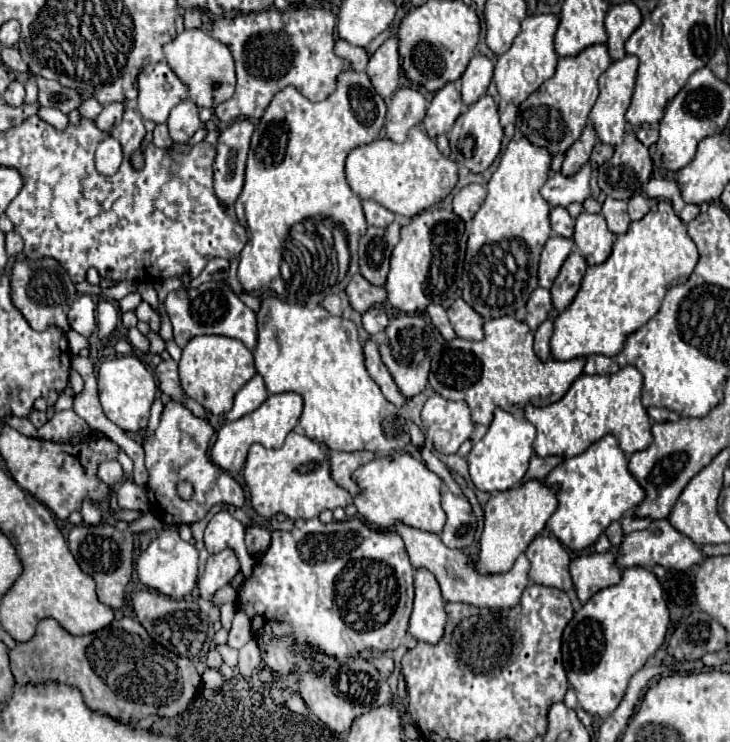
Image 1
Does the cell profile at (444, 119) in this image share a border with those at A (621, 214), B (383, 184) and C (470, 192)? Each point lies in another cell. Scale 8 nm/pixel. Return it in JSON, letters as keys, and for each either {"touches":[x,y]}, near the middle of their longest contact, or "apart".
{"A":"apart","B":{"touches":[427,133]},"C":"apart"}

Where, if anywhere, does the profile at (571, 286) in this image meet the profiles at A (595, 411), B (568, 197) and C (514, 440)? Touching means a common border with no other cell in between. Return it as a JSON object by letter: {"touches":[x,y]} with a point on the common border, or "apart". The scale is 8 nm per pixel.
{"A":"apart","B":"apart","C":"apart"}

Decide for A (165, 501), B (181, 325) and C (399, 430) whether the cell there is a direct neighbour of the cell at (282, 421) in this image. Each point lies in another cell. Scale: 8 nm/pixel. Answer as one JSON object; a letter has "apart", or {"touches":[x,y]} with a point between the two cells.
{"A":{"touches":[215,462]},"B":"apart","C":{"touches":[301,398]}}

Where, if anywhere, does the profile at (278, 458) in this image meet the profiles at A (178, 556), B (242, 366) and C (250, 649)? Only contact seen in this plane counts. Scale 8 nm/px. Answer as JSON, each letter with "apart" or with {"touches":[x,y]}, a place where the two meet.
{"A":"apart","B":"apart","C":"apart"}

